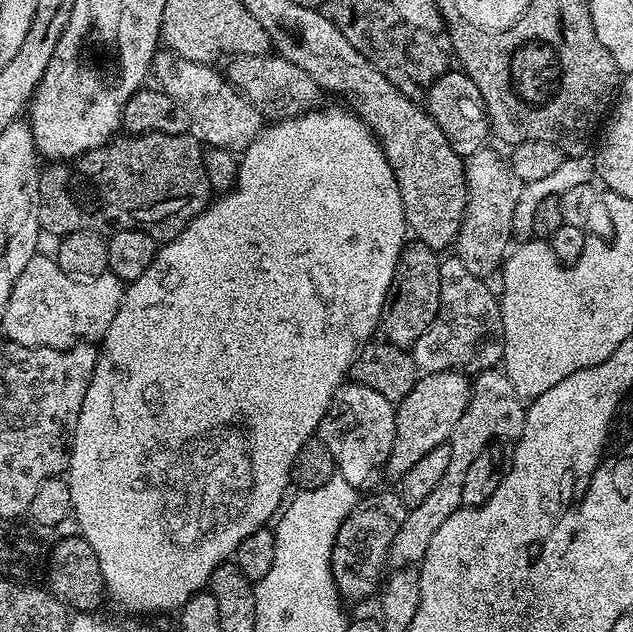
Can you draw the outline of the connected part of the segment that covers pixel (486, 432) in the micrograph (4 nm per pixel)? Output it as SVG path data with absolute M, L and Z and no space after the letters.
M484 371L472 380L469 403L465 407L461 419L457 419L457 427L453 427L453 431L451 432L449 468L445 470L445 475L441 475L441 483L437 483L437 487L433 487L433 491L429 491L429 495L425 495L425 499L421 499L421 503L408 508L406 519L401 523L399 530L393 535L391 546L387 548L386 560L390 564L392 562L392 566L407 567L412 563L422 562L425 551L429 547L429 543L433 539L437 527L441 527L441 523L445 523L445 519L449 519L449 515L453 515L463 505L463 484L465 483L465 471L469 471L469 463L473 463L473 459L477 459L477 455L486 445L492 444L496 439L503 439L499 437L517 439L525 431L527 410L525 408L524 398L519 397L517 391L513 391L513 387L509 383L507 376L491 376L495 375Z

